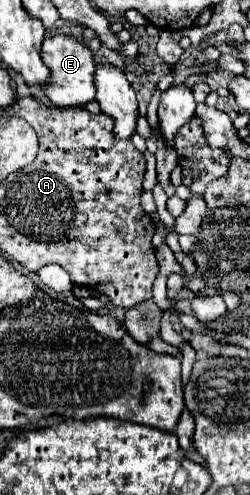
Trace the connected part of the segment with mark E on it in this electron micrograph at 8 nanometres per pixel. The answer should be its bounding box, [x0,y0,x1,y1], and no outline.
[42,35,96,107]

